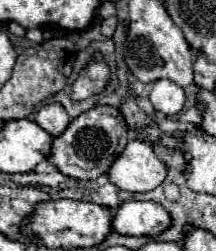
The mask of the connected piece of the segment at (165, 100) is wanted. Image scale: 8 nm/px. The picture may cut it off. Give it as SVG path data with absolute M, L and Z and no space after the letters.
M158 80L152 86L152 92L150 92L148 98L158 112L168 114L168 116L178 114L184 108L184 102L186 102L184 90L178 84L174 84L172 80Z

